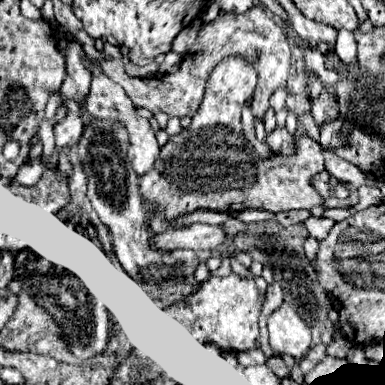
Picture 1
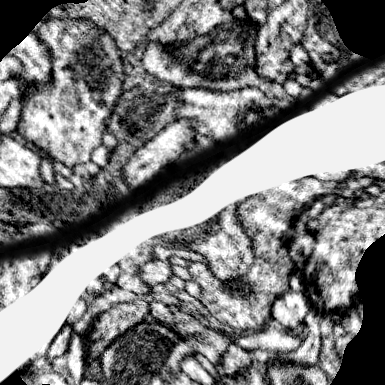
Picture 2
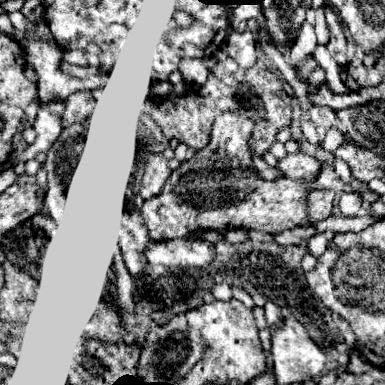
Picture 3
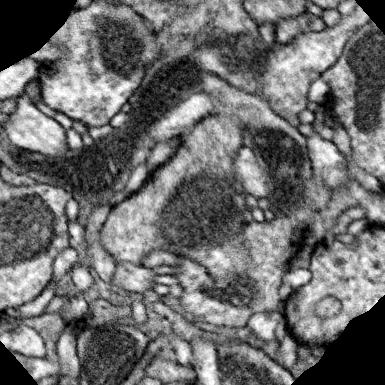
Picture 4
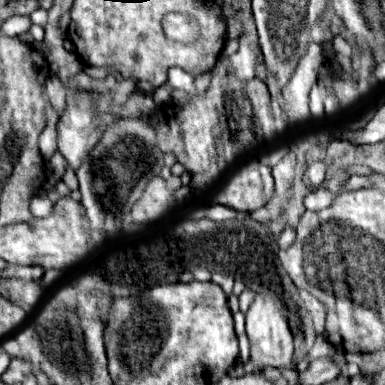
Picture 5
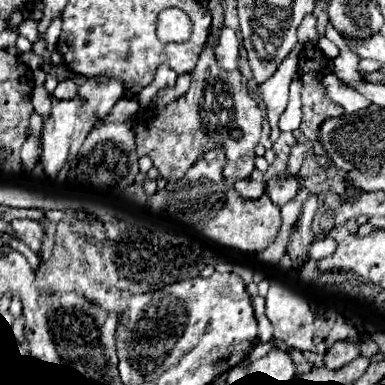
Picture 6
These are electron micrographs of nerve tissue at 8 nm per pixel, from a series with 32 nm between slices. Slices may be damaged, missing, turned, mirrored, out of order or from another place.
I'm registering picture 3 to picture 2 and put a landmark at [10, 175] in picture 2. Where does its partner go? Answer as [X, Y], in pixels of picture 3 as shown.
[308, 353]

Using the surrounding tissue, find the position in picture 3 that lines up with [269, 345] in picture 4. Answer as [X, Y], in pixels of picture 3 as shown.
[254, 26]

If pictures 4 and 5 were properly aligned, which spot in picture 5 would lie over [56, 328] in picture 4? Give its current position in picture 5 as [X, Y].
[372, 150]

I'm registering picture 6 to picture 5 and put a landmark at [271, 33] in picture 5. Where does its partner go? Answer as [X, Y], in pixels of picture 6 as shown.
[253, 29]

